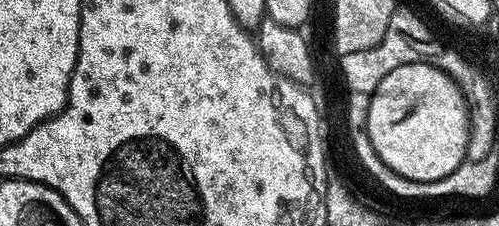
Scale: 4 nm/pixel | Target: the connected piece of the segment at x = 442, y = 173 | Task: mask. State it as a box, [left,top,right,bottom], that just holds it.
[368,60,468,182]

